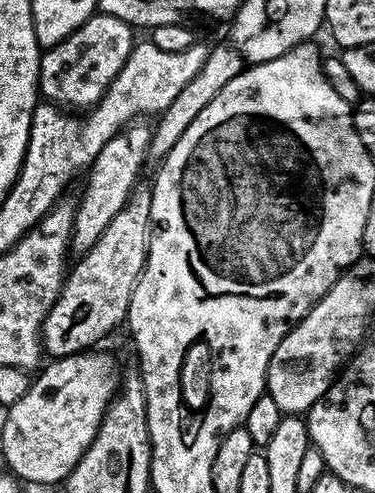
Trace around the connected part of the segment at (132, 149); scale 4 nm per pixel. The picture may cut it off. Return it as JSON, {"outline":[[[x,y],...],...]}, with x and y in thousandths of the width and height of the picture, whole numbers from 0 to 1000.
{"outline":[[[363,241],[312,274],[301,274],[301,282],[291,282],[291,290],[280,290],[280,298],[259,306],[259,323],[248,323],[240,343],[229,345],[232,377],[224,379],[221,394],[205,400],[200,418],[200,450],[189,471],[192,515],[219,517],[240,509],[373,373],[371,349],[379,347],[381,333],[397,327],[408,268],[405,256],[381,245],[389,243]]]}

